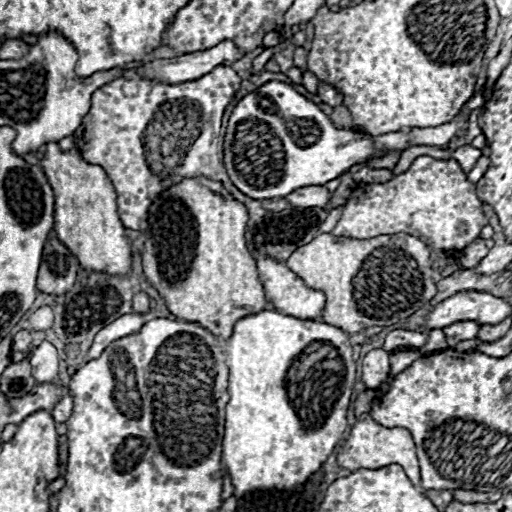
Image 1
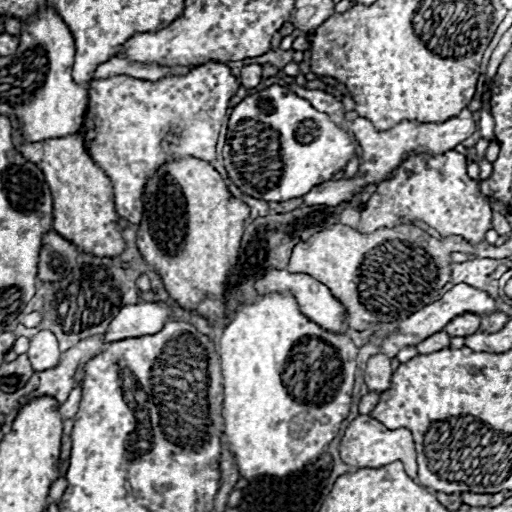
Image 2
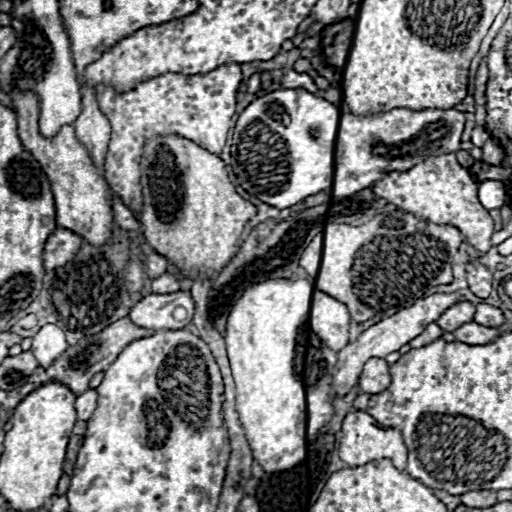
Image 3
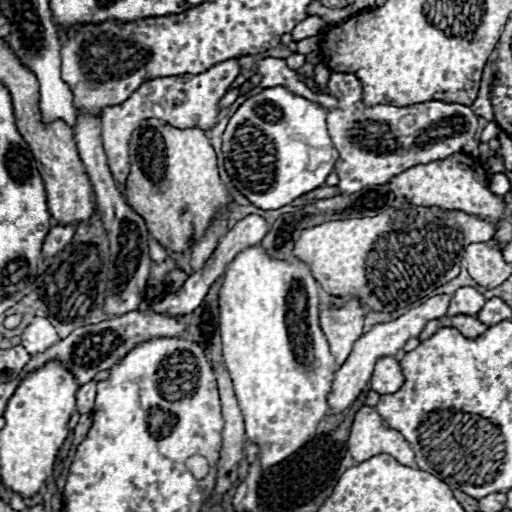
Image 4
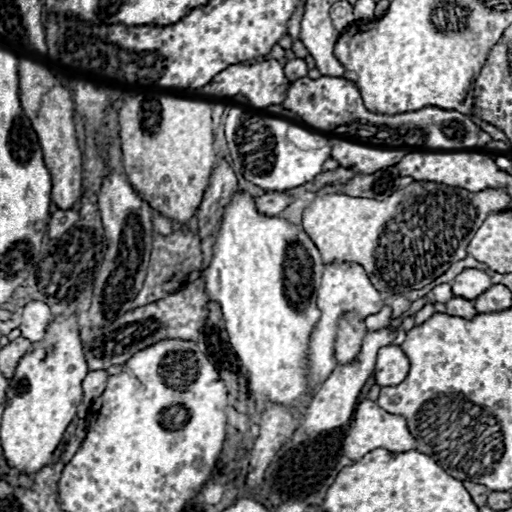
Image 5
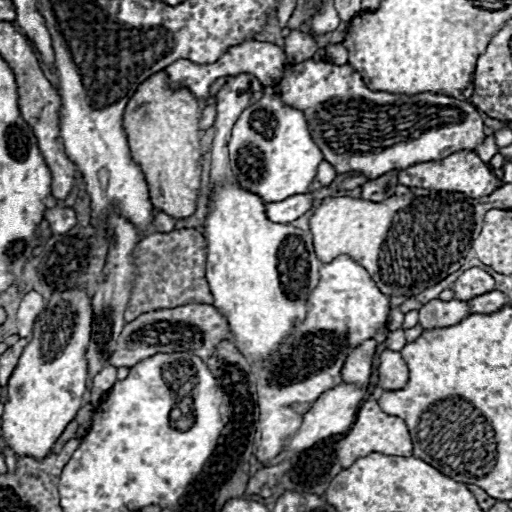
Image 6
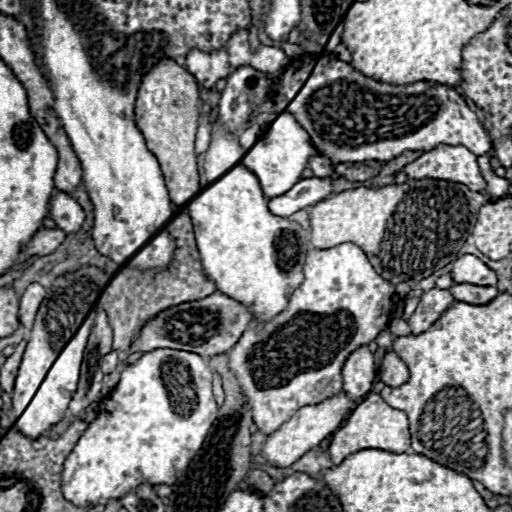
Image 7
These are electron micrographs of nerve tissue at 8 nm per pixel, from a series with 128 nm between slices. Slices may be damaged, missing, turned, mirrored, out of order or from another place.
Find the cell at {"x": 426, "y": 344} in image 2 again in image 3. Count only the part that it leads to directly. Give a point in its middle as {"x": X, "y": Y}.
{"x": 433, "y": 333}

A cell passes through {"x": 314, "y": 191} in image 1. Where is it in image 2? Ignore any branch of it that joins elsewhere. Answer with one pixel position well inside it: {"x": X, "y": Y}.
{"x": 382, "y": 150}

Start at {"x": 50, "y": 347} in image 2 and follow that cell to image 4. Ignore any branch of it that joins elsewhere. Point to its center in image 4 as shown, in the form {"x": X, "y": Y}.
{"x": 41, "y": 334}

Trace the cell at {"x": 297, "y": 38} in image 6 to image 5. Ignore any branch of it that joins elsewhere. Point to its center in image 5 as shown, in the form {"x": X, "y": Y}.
{"x": 295, "y": 69}

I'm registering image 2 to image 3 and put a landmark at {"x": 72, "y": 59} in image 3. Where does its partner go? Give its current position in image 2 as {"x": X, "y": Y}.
{"x": 68, "y": 59}

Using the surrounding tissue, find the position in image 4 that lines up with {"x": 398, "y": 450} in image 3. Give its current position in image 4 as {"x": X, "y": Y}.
{"x": 407, "y": 451}

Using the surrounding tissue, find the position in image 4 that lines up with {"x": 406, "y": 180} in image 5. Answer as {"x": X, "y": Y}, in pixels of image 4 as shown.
{"x": 403, "y": 193}

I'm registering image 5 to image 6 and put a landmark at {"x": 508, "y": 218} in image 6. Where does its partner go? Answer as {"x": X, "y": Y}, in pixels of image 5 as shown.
{"x": 510, "y": 206}

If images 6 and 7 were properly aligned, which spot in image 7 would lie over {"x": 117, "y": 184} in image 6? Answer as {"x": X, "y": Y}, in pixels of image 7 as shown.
{"x": 126, "y": 191}

